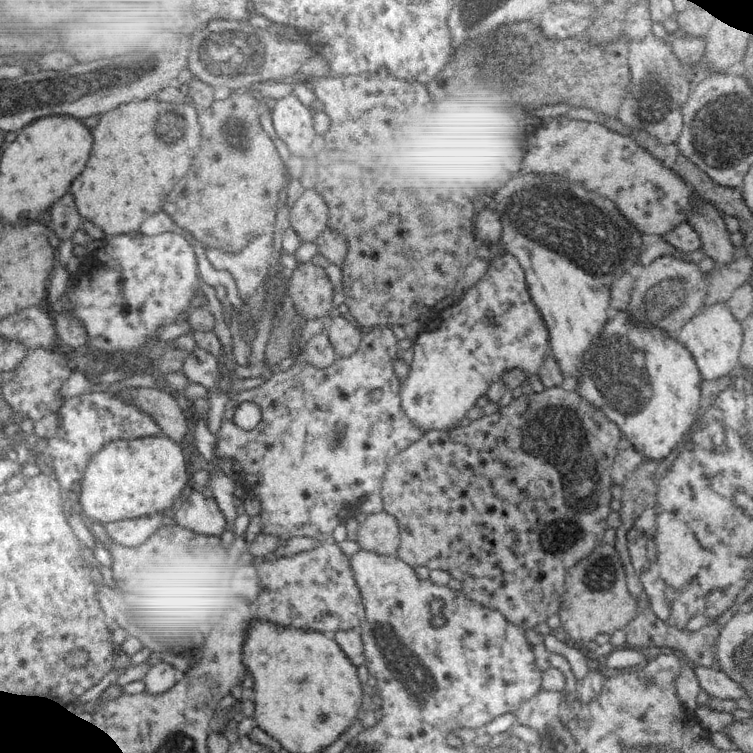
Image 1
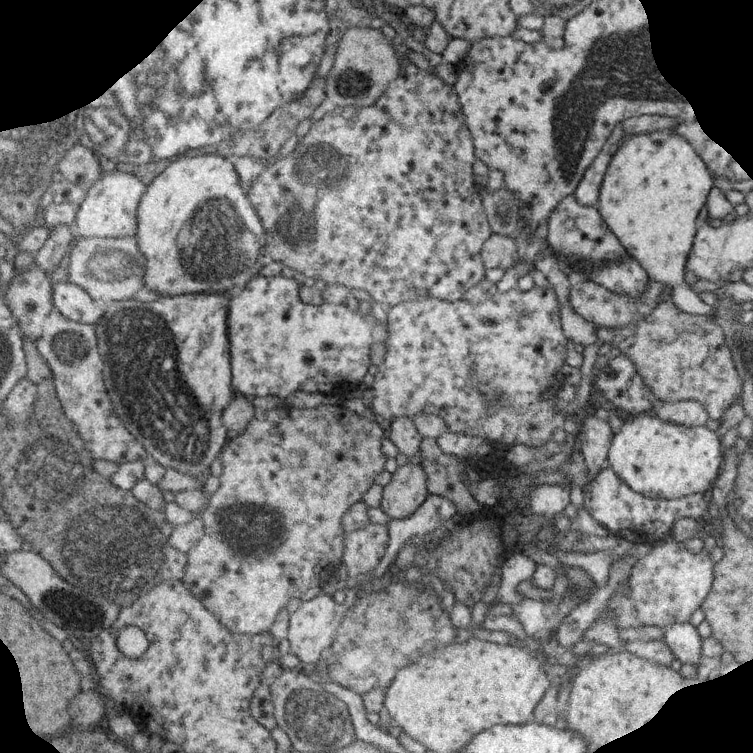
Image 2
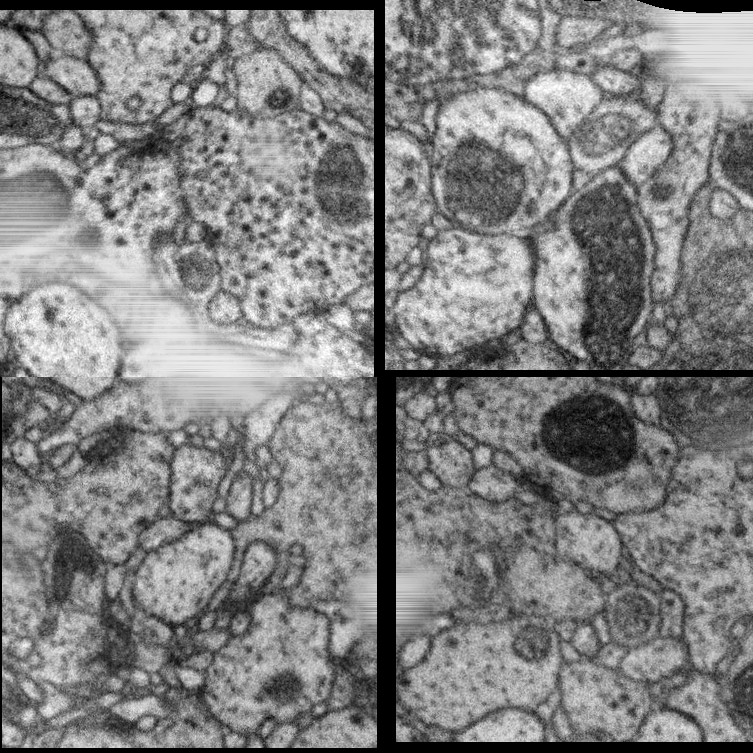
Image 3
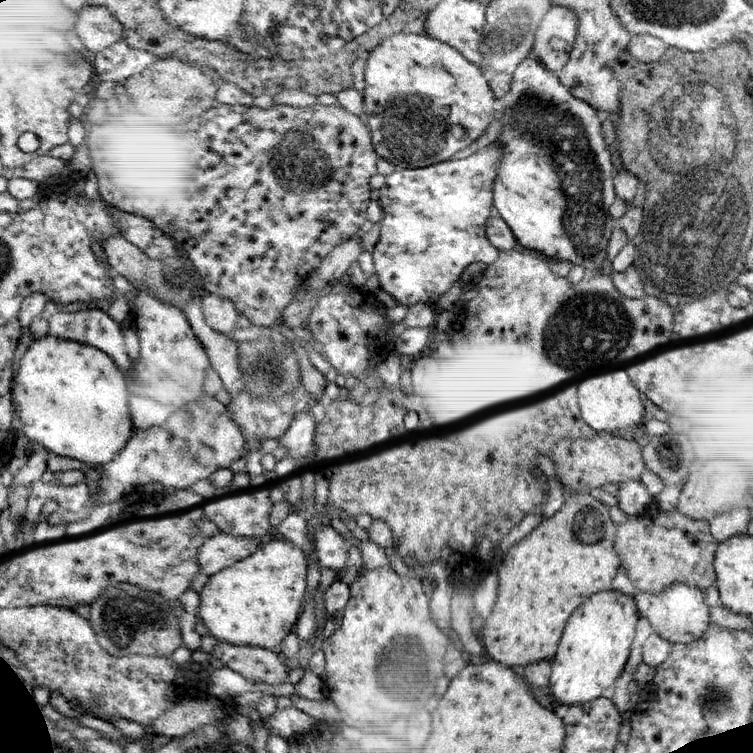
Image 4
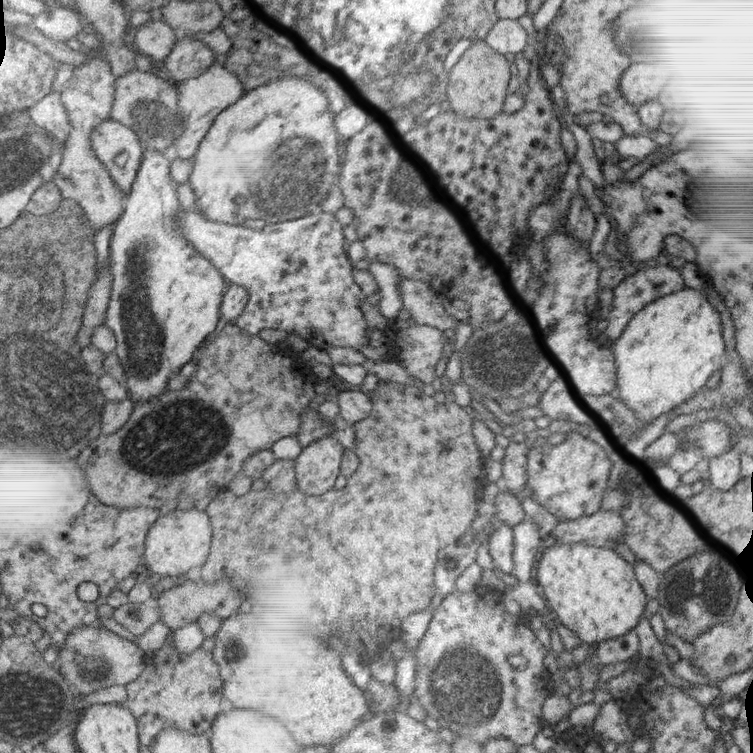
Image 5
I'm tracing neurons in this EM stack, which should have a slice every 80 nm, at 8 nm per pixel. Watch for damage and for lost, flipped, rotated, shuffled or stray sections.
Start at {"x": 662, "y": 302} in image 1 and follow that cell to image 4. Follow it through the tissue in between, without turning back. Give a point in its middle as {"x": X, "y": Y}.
{"x": 511, "y": 17}

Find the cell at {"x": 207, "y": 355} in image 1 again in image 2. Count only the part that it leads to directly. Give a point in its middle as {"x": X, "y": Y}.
{"x": 550, "y": 500}

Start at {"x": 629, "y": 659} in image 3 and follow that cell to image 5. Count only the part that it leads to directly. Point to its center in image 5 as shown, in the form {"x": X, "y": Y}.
{"x": 95, "y": 657}

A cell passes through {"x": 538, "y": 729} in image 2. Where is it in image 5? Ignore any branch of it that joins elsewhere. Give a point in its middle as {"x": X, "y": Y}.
{"x": 259, "y": 751}

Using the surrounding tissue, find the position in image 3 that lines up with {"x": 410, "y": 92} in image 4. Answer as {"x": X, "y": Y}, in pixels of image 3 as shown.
{"x": 491, "y": 154}

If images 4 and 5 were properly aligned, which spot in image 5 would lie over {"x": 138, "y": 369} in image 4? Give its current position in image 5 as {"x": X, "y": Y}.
{"x": 599, "y": 344}

